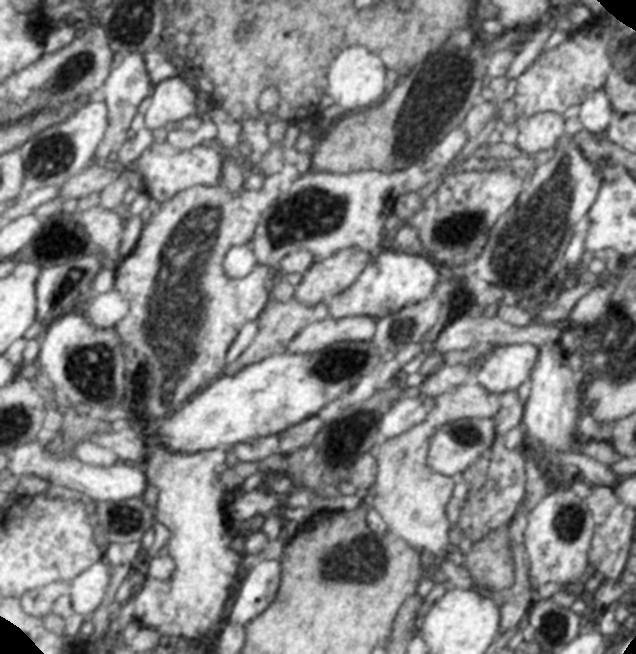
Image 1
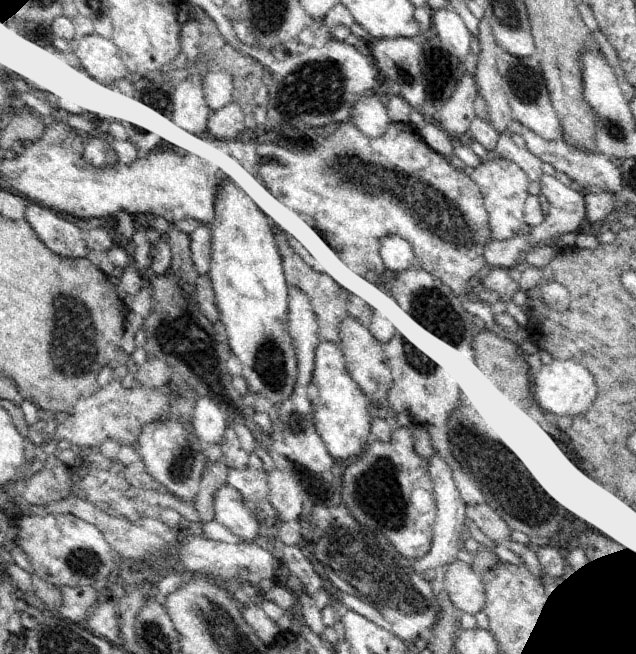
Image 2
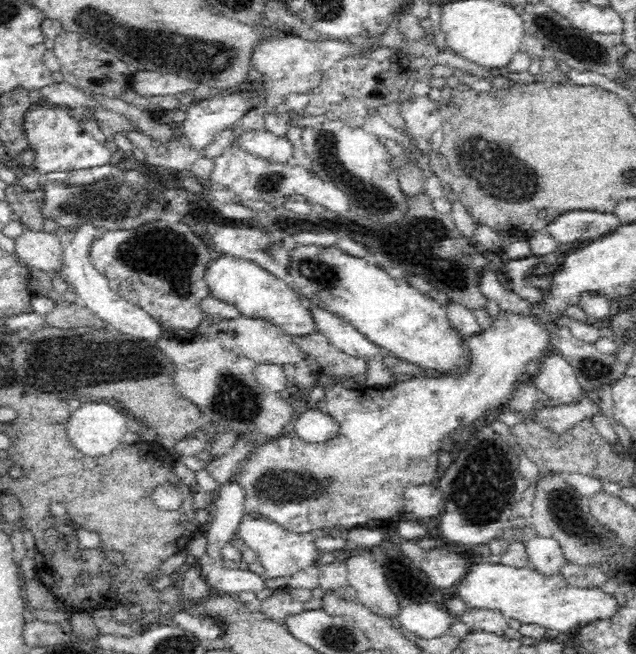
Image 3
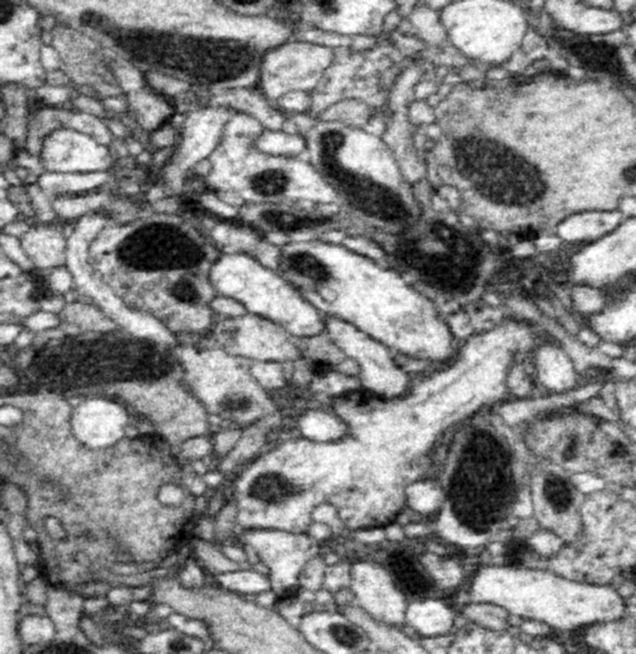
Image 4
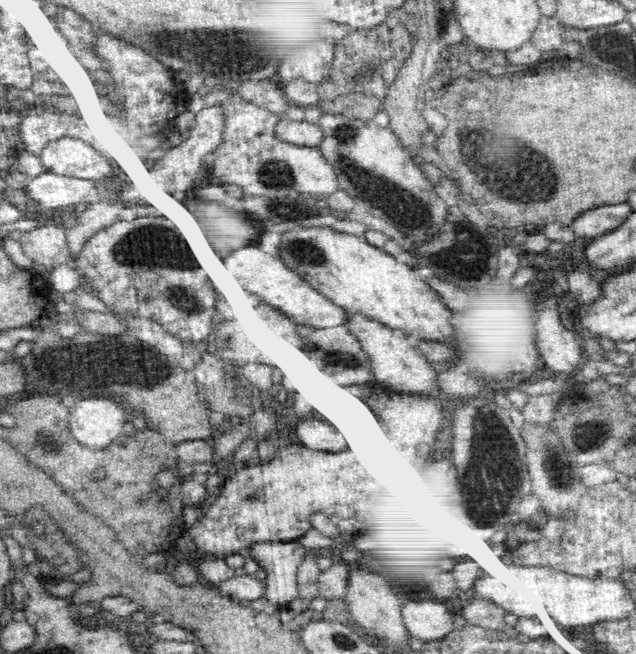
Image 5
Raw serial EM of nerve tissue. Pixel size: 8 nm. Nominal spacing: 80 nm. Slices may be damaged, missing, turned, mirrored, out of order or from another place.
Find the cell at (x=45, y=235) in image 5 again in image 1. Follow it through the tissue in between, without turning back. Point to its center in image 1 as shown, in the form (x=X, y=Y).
(x=540, y=133)

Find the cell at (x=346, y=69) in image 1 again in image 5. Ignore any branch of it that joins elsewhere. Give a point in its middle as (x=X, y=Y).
(x=97, y=422)

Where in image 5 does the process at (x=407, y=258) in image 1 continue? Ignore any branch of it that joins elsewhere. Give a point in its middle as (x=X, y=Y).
(x=248, y=268)

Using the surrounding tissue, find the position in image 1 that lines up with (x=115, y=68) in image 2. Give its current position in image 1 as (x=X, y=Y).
(x=100, y=570)

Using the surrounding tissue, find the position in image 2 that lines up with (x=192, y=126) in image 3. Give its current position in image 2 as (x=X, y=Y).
(x=266, y=569)

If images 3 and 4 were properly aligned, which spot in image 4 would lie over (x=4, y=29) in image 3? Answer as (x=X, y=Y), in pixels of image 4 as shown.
(x=4, y=29)

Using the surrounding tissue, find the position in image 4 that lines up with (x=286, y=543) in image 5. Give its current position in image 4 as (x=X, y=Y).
(x=293, y=537)

